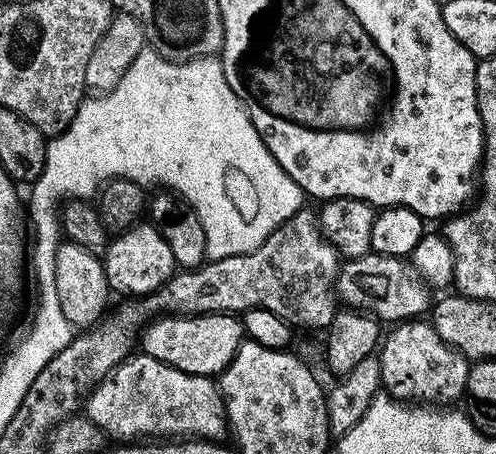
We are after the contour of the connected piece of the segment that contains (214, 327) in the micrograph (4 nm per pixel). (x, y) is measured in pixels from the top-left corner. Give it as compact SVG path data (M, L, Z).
M169 314L146 323L141 330L142 353L202 378L222 374L243 341L243 323L234 314Z

